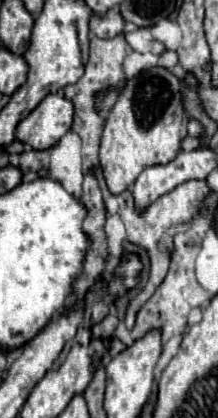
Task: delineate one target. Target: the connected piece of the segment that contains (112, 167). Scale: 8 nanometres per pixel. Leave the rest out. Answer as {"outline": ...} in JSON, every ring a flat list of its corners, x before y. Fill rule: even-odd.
{"outline":[[152,67,122,85,100,143,100,167,112,195,120,195,134,185,146,167,170,163,180,153,184,133,180,89,180,79,164,67]]}

